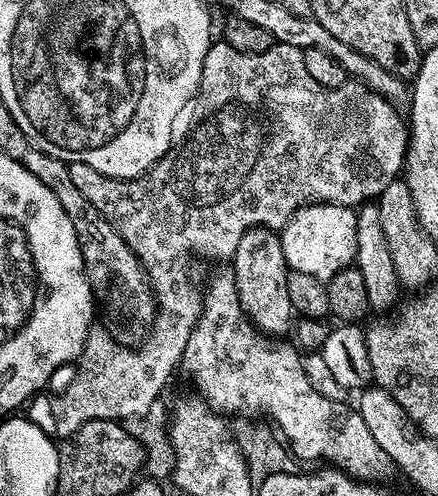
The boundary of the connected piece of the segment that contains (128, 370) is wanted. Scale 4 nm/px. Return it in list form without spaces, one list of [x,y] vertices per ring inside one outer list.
[[[224,41],[211,42],[208,53],[204,57],[204,69],[202,70],[202,85],[200,88],[200,103],[202,99],[202,120],[194,127],[194,132],[190,135],[187,143],[179,142],[173,149],[167,151],[160,161],[156,161],[142,175],[137,175],[135,179],[113,179],[104,173],[96,173],[92,165],[83,163],[69,164],[72,173],[72,181],[80,193],[124,237],[128,249],[136,253],[136,257],[142,263],[146,275],[150,278],[150,286],[154,288],[154,297],[156,300],[156,310],[154,312],[154,325],[150,329],[144,342],[137,347],[122,347],[109,333],[105,326],[91,326],[88,337],[84,341],[82,354],[76,360],[76,366],[73,368],[74,376],[70,379],[70,384],[62,391],[62,396],[54,403],[54,431],[53,434],[59,440],[65,440],[70,435],[76,433],[81,426],[93,419],[114,419],[125,421],[128,419],[137,419],[151,414],[154,402],[162,395],[162,390],[166,387],[166,382],[174,375],[174,370],[179,370],[182,362],[182,354],[188,345],[188,337],[192,337],[192,329],[202,312],[202,297],[204,294],[204,279],[198,276],[198,259],[194,255],[223,255],[226,261],[233,260],[236,253],[236,245],[240,245],[240,237],[248,233],[248,229],[253,227],[272,227],[281,229],[285,227],[287,221],[294,216],[299,207],[307,207],[309,203],[336,203],[345,207],[357,208],[359,205],[377,200],[380,193],[384,193],[385,187],[392,180],[399,178],[403,174],[404,164],[406,162],[406,151],[408,148],[408,123],[405,118],[398,116],[398,111],[393,102],[387,96],[378,95],[370,90],[365,83],[361,81],[347,81],[341,87],[322,87],[304,69],[303,48],[293,47],[287,43],[275,43],[264,53],[240,53],[232,49]]]

